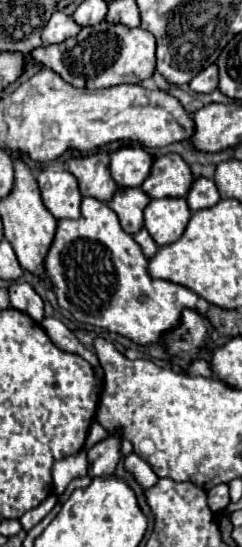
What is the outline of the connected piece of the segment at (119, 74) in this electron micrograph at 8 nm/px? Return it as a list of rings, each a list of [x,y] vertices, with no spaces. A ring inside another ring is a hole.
[[[101,22],[83,28],[79,36],[35,50],[33,58],[45,68],[57,72],[75,88],[109,88],[117,84],[141,84],[155,72],[155,36],[143,28]]]

